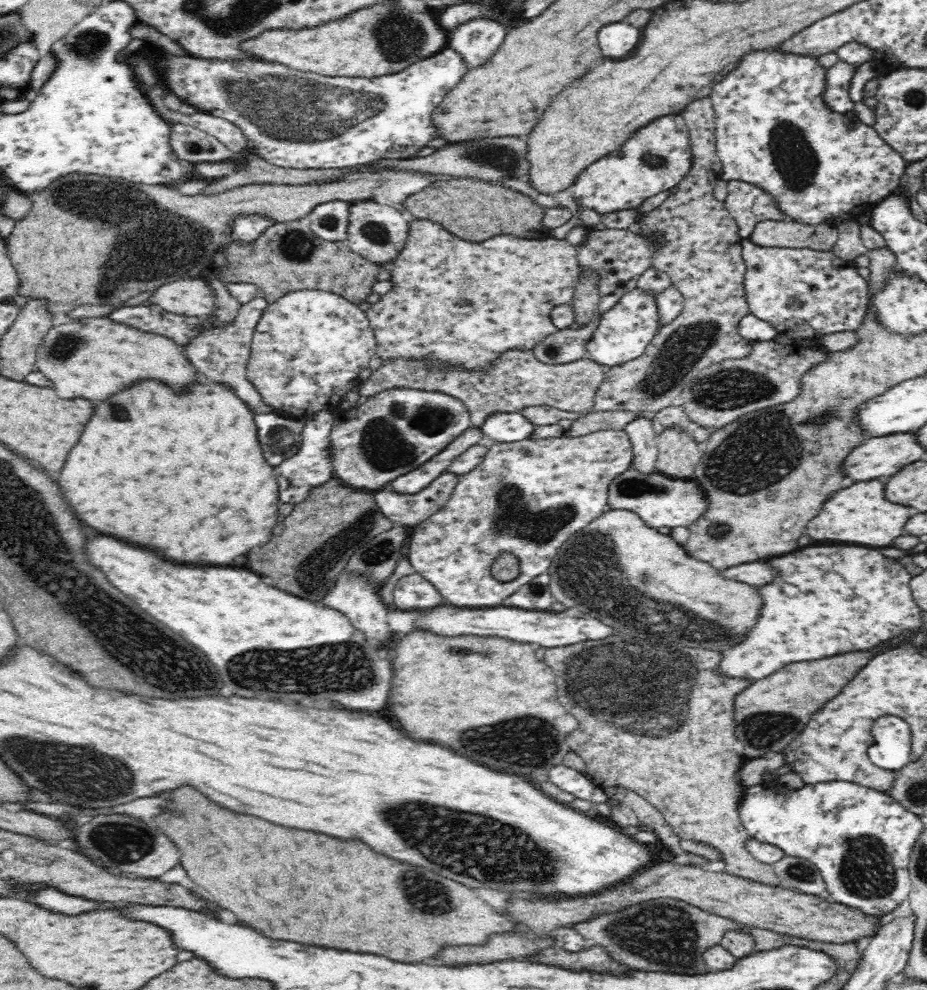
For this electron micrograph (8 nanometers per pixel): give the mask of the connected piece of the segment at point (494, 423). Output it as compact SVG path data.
M492 412L482 422L481 430L500 443L528 439L534 425L516 412Z

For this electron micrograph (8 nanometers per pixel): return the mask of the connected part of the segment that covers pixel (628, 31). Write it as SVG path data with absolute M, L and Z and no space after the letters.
M625 20L608 23L600 32L600 48L605 58L617 60L630 56L641 39L640 29L633 27Z

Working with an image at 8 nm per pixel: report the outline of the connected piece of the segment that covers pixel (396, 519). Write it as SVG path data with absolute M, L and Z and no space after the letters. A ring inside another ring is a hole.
M445 472L432 480L426 488L414 494L402 494L389 488L382 488L375 492L373 497L388 520L396 525L412 528L430 518L448 502L457 480L456 474Z

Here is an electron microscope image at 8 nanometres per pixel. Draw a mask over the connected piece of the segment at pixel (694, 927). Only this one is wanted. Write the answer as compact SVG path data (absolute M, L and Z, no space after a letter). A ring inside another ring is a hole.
M657 898L644 900L632 906L626 906L618 912L606 912L592 916L584 922L571 926L583 938L592 938L600 944L614 960L650 972L674 972L674 974L702 974L710 968L701 962L702 952L719 945L728 931L744 931L756 940L756 950L760 952L784 946L783 936L769 930L742 925L729 918L719 917L711 912L692 906L687 902Z

